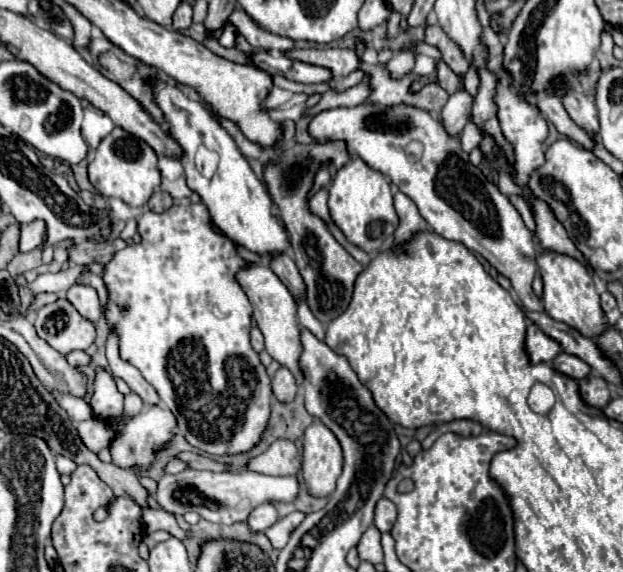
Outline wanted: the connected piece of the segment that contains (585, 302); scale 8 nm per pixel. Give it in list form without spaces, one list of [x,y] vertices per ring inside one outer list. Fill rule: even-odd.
[[[545,250],[545,254],[537,256],[537,266],[539,266],[539,274],[543,278],[545,290],[543,290],[543,308],[545,312],[557,320],[567,324],[569,328],[581,332],[587,338],[595,338],[599,336],[599,332],[603,332],[603,328],[607,328],[607,316],[599,306],[599,294],[595,290],[595,282],[589,274],[589,270],[577,262],[571,256],[565,254],[555,254]]]

